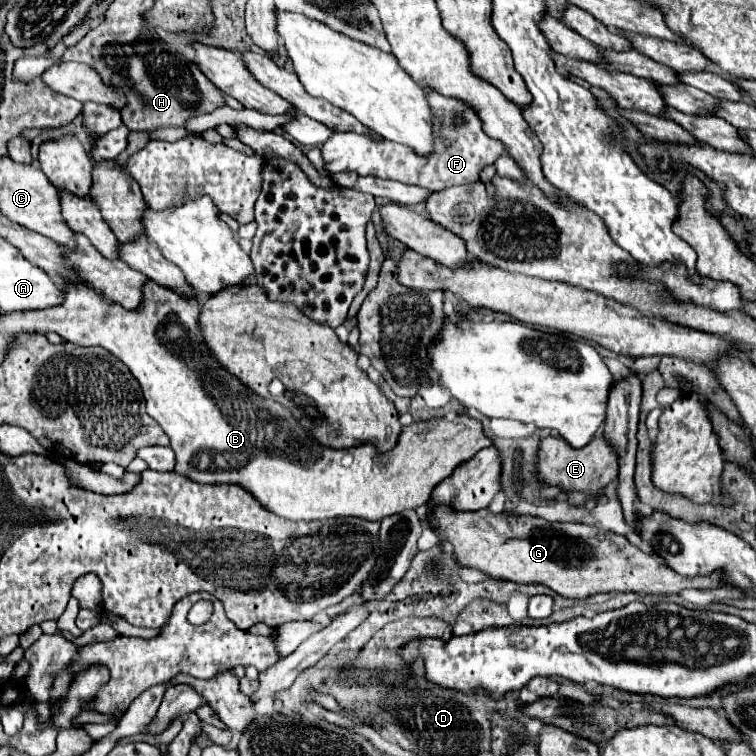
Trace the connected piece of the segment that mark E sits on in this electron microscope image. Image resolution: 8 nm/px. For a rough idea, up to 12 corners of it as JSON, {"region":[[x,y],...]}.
{"region":[[597,433],[575,449],[545,437],[539,479],[595,493],[619,473],[615,447]]}

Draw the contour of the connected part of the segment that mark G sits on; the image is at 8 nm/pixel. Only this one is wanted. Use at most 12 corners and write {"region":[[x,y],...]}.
{"region":[[437,507],[457,561],[563,597],[725,587],[585,523]]}

